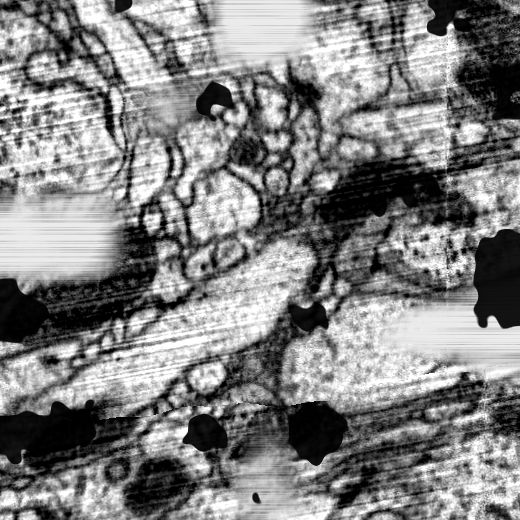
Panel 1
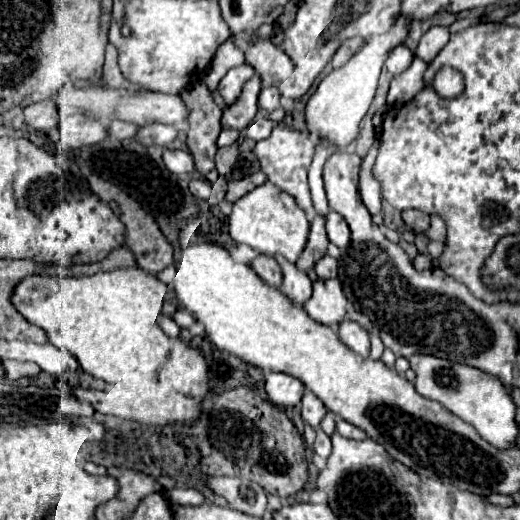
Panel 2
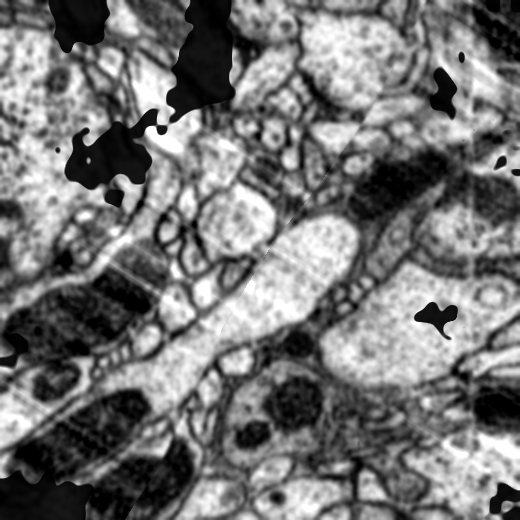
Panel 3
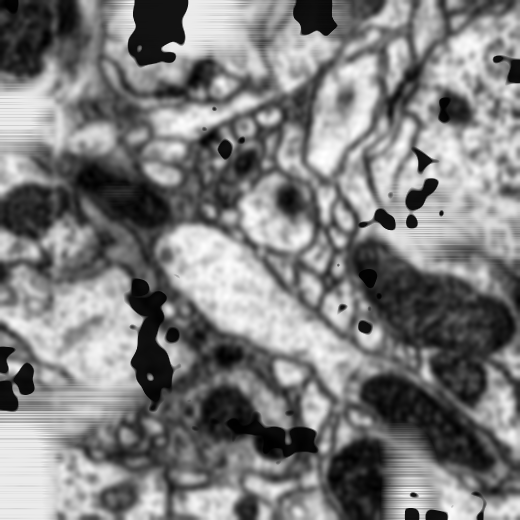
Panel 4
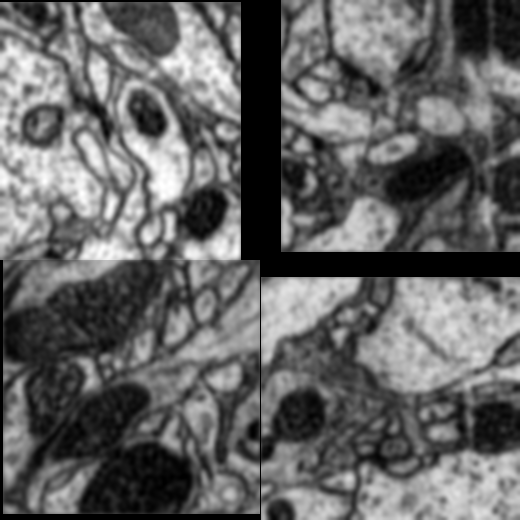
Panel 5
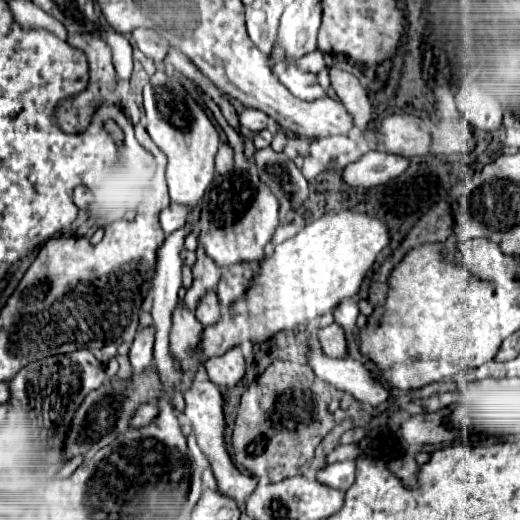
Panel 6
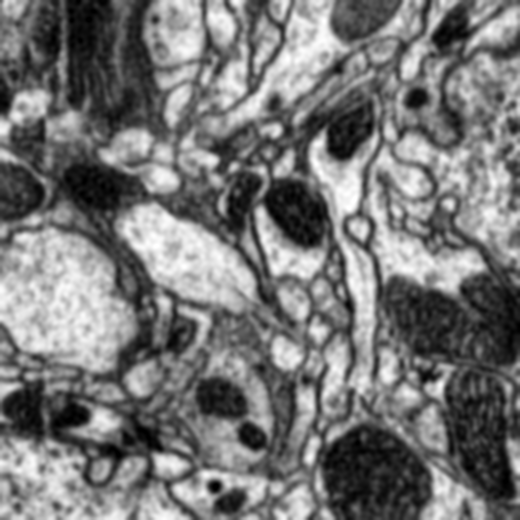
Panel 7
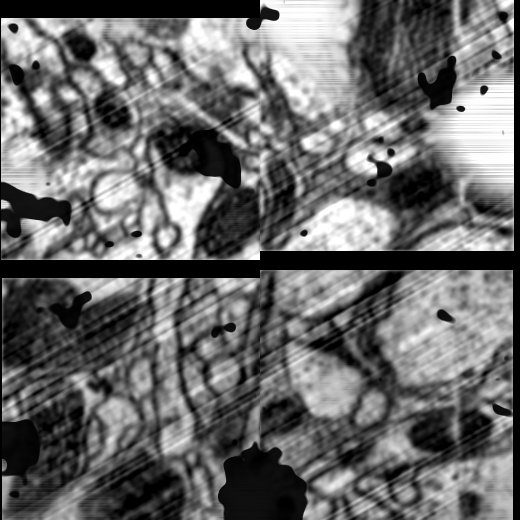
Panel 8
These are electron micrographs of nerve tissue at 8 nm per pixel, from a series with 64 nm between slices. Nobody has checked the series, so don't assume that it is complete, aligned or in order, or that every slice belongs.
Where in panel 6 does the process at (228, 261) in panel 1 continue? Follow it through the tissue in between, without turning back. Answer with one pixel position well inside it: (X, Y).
(235, 283)

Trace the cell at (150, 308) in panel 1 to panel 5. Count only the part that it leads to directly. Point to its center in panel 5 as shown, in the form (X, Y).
(143, 352)

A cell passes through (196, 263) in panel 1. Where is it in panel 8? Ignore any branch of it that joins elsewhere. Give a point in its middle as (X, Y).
(211, 344)

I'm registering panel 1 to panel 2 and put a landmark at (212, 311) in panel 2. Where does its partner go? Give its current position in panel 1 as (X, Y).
(281, 299)

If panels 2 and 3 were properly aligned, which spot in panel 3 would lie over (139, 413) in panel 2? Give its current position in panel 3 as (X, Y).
(380, 386)

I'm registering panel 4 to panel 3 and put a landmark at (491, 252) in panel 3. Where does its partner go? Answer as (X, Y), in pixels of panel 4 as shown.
(35, 264)

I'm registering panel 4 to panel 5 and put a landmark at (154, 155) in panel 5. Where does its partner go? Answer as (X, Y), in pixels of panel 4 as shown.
(341, 141)

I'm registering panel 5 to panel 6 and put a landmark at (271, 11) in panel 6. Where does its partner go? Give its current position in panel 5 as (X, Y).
(287, 15)

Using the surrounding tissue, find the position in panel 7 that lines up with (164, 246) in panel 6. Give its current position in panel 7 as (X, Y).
(363, 256)

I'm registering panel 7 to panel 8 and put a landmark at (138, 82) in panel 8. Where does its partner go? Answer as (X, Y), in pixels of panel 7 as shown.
(390, 75)

